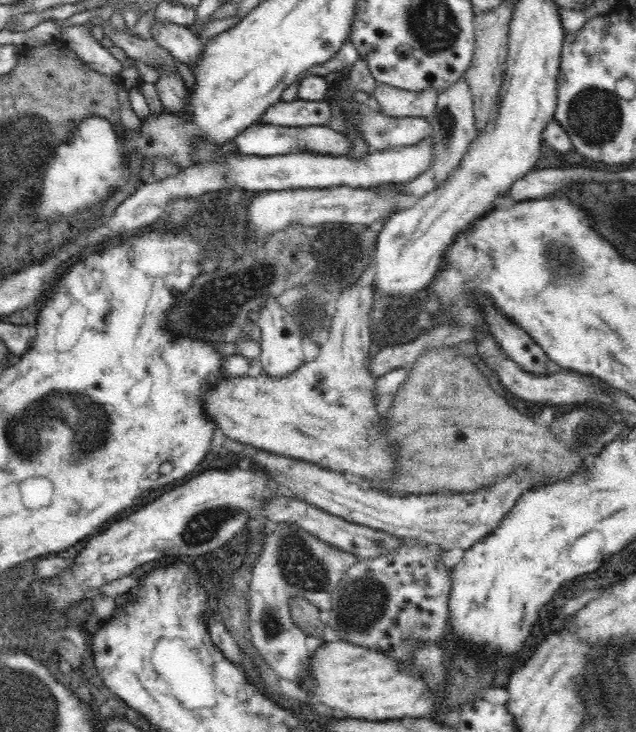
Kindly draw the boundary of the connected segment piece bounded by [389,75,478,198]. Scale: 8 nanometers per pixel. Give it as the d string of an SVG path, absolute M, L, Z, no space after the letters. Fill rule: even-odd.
M464 75L437 95L436 108L428 119L431 130L430 139L432 139L432 164L428 166L426 172L422 172L414 180L399 184L392 183L389 193L400 191L400 193L412 194L412 196L422 198L446 180L453 168L456 168L456 165L462 160L461 156L470 148L478 132L475 125L470 85L466 82Z

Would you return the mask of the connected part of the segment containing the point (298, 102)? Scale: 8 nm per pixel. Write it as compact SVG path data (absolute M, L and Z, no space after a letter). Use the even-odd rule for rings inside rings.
M294 99L292 102L278 101L264 112L260 122L284 126L326 125L331 119L332 109L325 101Z

